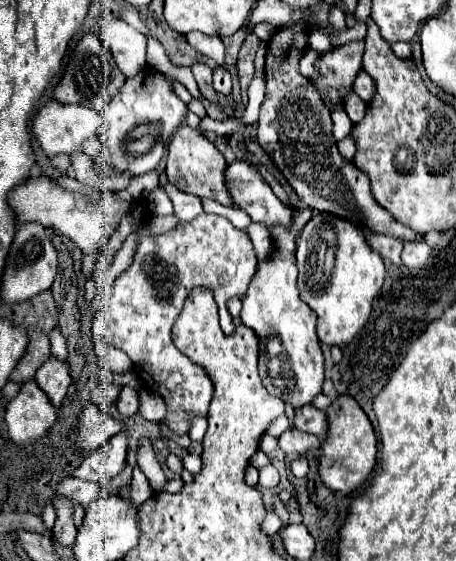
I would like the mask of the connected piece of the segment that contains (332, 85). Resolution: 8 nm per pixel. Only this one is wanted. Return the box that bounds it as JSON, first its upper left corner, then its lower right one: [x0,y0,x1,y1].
[317,39,365,105]

